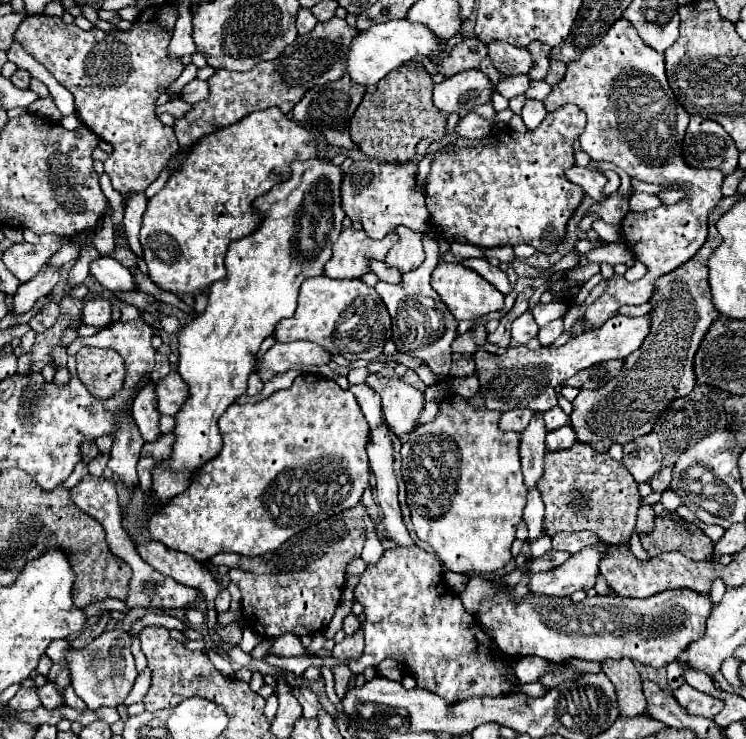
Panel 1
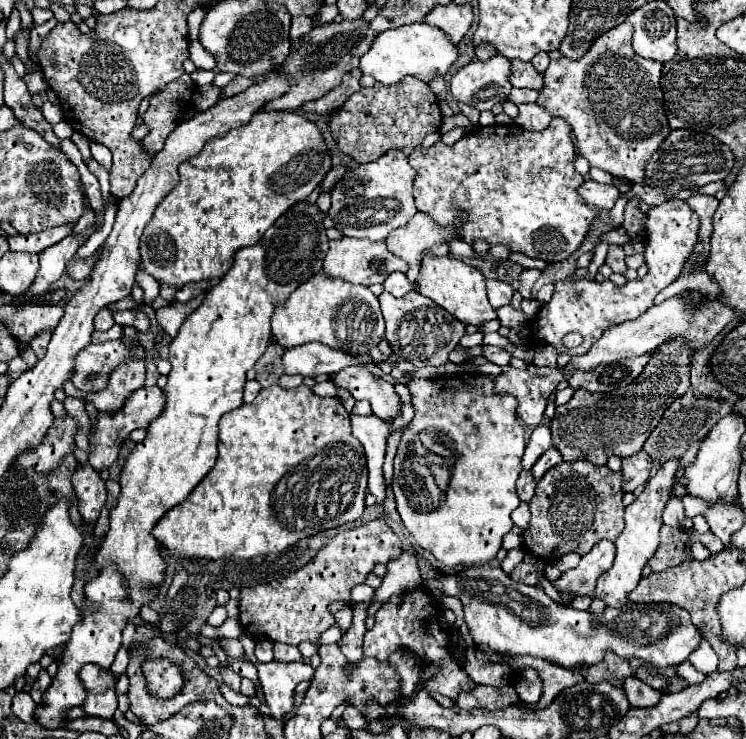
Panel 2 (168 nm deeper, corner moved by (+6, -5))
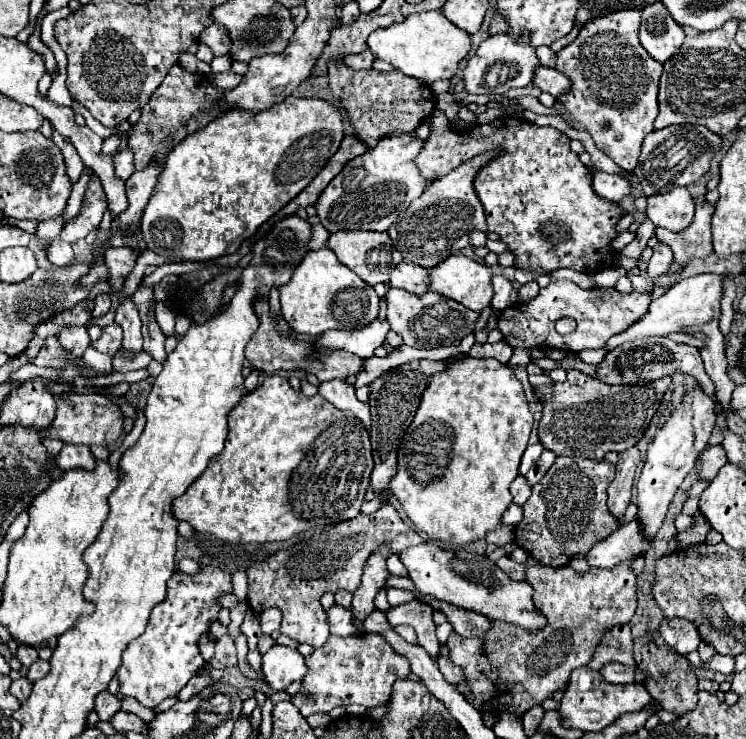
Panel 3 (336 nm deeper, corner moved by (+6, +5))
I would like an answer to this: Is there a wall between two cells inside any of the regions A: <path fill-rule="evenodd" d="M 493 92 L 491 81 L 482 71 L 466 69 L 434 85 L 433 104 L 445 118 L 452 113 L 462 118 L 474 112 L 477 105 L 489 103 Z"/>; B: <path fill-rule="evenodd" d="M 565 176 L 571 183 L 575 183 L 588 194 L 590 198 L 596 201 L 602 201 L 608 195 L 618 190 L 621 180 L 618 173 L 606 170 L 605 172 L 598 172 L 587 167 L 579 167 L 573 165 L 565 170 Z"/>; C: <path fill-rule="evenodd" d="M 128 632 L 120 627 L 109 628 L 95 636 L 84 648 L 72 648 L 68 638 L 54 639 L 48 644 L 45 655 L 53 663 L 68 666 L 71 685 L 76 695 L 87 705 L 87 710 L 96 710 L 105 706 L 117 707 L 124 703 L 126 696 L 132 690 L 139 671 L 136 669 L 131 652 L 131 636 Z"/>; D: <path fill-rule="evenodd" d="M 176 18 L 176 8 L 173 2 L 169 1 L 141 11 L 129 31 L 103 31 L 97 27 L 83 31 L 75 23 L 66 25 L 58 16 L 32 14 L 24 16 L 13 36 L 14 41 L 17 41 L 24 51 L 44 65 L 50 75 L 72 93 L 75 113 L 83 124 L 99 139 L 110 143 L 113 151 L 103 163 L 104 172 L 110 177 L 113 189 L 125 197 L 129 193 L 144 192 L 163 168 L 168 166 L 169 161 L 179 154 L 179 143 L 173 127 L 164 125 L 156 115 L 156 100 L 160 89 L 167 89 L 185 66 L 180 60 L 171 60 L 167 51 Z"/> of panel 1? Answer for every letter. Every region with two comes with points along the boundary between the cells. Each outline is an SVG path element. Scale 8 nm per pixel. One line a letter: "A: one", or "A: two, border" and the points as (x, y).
A: one
B: two, border (603, 172), (606, 181), (602, 192), (606, 196)
C: one
D: one

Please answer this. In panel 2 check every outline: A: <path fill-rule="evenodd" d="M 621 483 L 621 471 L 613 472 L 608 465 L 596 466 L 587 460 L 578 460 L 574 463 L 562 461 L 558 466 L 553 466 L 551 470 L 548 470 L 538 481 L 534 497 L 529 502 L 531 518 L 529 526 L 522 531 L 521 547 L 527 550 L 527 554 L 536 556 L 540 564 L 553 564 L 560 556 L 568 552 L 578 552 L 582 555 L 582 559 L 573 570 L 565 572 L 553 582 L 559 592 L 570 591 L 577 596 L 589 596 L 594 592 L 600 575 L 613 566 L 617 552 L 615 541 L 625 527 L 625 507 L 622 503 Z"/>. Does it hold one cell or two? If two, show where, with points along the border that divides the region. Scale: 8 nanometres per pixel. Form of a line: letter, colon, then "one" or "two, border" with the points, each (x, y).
A: two, border (614, 541), (602, 538), (582, 556)

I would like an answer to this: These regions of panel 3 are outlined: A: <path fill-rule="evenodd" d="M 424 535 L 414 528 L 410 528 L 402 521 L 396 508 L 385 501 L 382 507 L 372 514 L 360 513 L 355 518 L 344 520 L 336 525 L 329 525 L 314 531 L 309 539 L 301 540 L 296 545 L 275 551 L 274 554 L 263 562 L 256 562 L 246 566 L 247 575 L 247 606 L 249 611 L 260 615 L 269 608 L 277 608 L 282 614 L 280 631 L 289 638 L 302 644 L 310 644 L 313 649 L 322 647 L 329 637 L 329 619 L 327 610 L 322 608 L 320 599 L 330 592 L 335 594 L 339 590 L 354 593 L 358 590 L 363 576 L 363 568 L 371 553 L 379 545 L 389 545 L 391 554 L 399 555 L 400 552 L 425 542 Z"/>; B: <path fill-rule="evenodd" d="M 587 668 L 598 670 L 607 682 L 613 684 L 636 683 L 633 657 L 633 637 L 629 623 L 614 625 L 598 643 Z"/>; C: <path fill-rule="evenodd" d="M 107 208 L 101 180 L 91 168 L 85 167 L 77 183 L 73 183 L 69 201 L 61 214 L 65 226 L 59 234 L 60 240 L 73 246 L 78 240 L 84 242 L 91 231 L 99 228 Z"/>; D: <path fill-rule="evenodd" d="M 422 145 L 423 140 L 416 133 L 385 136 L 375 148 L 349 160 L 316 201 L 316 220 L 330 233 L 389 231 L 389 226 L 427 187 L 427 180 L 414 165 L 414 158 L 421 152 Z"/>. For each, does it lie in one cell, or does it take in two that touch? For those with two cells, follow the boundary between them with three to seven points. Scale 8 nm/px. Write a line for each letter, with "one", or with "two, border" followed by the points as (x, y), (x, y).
A: one
B: two, border (634, 665), (609, 662), (598, 670)
C: two, border (93, 173), (83, 193), (79, 212), (65, 222)
D: one

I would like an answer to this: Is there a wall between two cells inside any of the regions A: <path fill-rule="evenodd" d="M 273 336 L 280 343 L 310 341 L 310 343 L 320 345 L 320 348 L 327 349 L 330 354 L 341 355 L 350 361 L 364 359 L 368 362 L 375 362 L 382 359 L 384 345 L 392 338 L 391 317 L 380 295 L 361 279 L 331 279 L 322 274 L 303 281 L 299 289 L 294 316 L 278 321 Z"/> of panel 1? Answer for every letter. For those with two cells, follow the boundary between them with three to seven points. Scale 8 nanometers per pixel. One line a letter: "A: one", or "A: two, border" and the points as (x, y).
A: one

